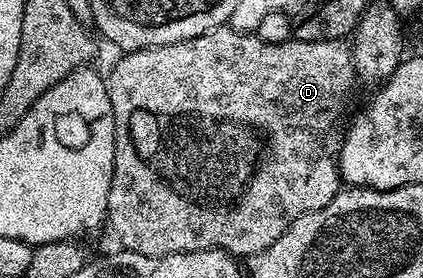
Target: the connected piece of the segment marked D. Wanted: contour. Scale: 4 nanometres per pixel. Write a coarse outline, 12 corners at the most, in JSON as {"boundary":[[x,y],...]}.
{"boundary":[[218,25],[105,77],[105,221],[264,253],[341,191],[350,44]]}

